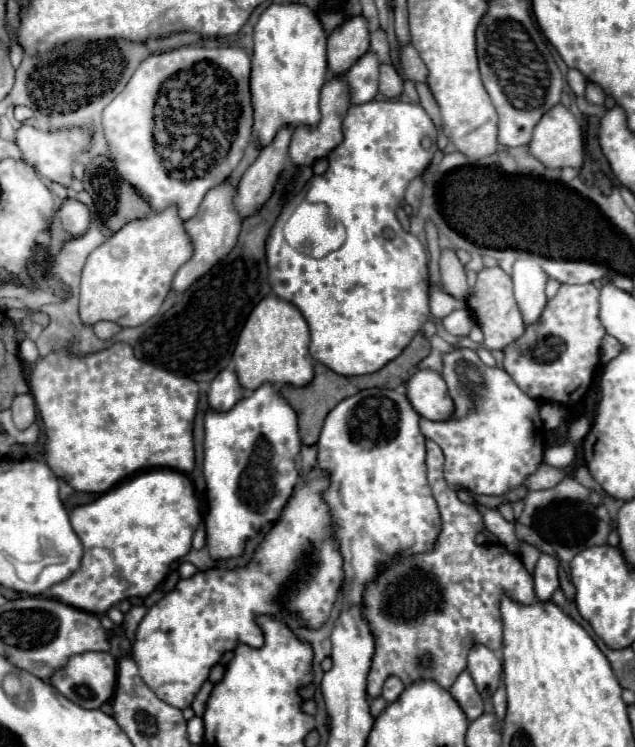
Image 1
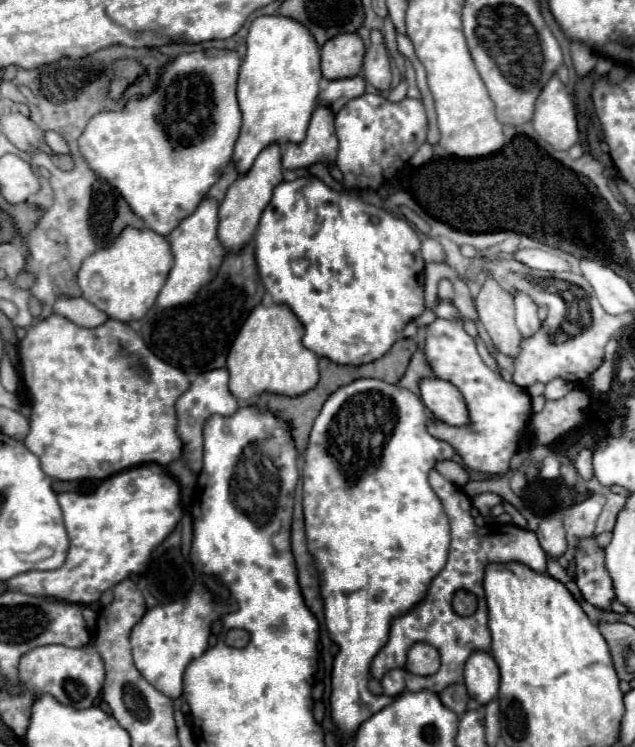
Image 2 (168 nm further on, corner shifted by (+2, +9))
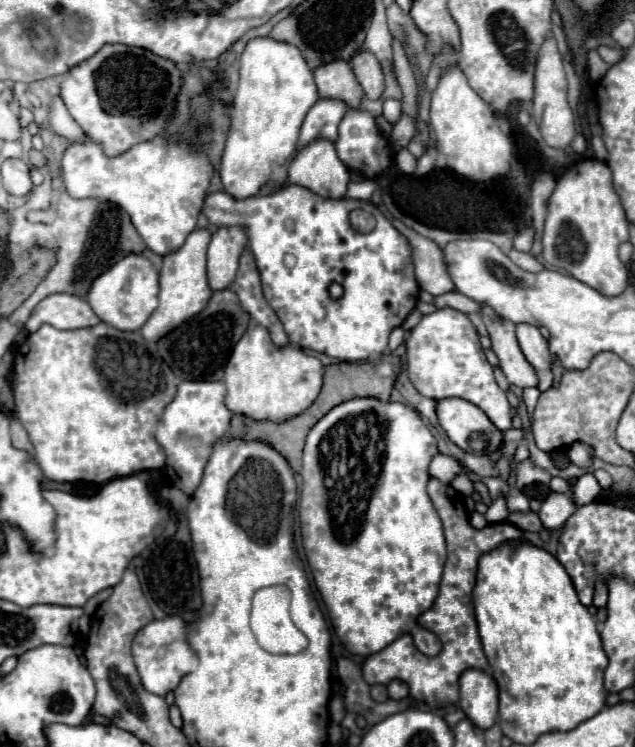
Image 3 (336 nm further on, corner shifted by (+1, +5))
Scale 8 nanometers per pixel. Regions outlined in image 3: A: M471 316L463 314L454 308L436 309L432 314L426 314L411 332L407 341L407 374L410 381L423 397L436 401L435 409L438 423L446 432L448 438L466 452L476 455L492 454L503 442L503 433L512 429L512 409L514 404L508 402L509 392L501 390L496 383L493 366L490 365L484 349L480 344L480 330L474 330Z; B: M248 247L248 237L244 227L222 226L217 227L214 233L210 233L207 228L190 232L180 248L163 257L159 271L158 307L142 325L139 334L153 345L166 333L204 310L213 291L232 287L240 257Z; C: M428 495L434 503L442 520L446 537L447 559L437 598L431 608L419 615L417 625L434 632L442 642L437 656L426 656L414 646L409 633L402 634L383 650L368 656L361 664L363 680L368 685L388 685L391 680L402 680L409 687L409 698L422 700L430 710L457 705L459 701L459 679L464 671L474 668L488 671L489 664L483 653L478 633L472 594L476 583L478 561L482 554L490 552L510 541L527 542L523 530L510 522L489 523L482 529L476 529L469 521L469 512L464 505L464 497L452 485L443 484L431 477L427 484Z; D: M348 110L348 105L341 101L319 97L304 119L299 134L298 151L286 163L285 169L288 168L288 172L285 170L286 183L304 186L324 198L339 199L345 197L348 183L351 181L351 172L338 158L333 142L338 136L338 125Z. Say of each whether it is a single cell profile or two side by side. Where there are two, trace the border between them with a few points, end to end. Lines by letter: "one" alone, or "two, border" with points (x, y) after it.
A: two, border (436, 402), (442, 397), (448, 396), (467, 399), (503, 432)
B: two, border (212, 233), (206, 252), (206, 276), (209, 286), (213, 290)
C: one
D: two, border (332, 142), (325, 137), (318, 137), (298, 150)

